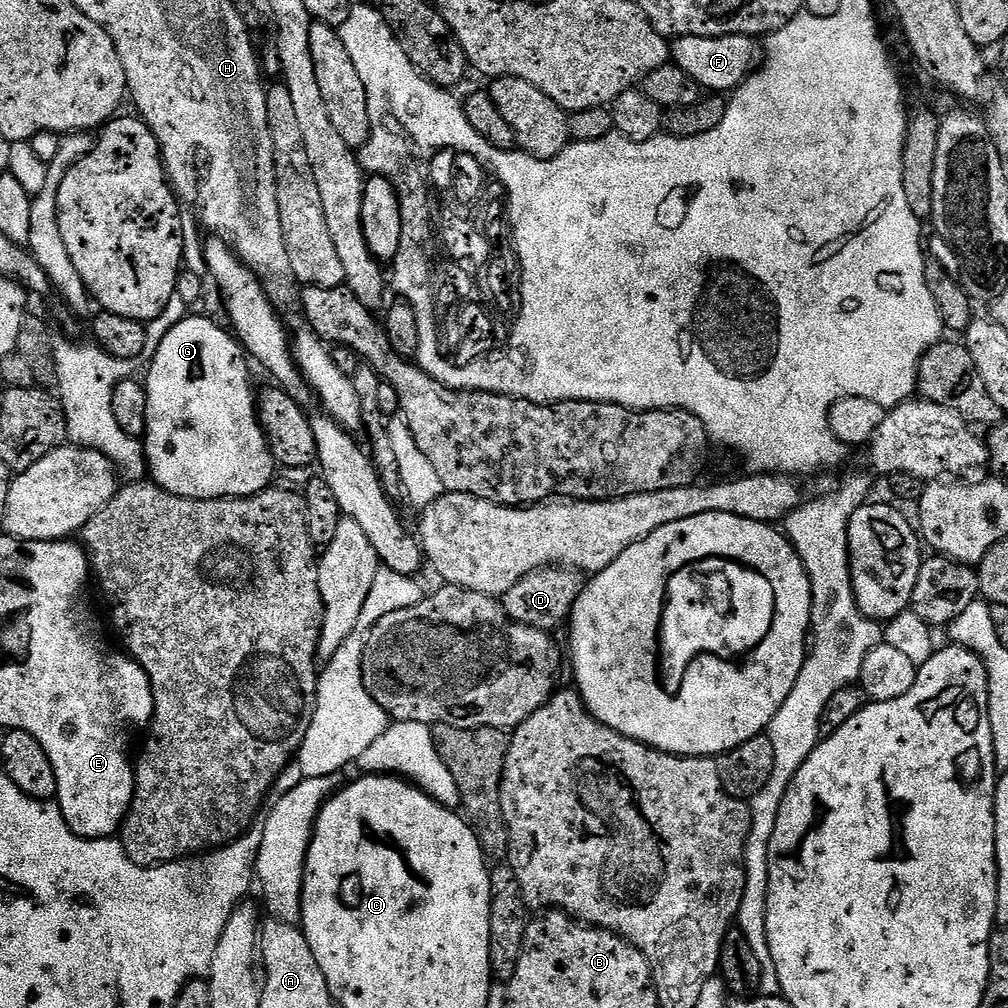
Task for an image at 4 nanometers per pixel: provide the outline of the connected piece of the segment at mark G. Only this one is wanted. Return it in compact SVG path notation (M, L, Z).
M188 316L178 321L161 338L148 368L142 443L150 480L170 494L191 500L253 496L273 483L274 461L264 428L260 425L258 400L254 388L252 392L252 376L248 373L249 361L240 341L227 327L224 328L204 316Z

